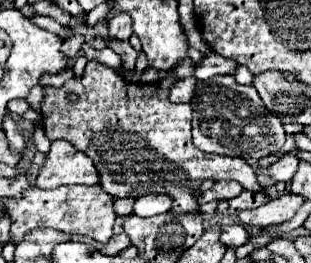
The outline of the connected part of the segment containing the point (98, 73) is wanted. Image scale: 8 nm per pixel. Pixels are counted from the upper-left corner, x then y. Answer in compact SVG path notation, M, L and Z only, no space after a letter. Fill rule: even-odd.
M88 61L82 77L72 77L62 87L46 87L42 101L42 127L50 141L66 139L78 151L86 153L100 175L102 189L112 197L140 197L146 193L166 193L174 199L172 211L192 211L194 209L194 191L206 179L234 179L244 189L254 193L262 193L264 187L258 183L254 169L240 157L224 157L224 155L204 155L204 151L196 151L192 145L192 105L190 103L172 103L168 99L170 87L178 81L178 77L168 71L164 79L156 83L134 83L118 75L114 69ZM76 93L76 103L66 103L66 95Z

